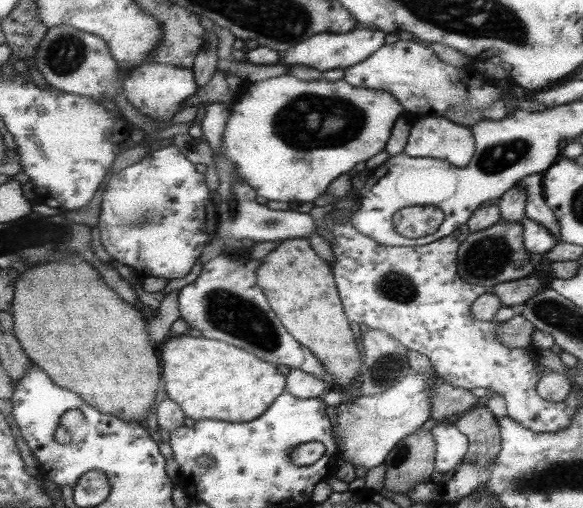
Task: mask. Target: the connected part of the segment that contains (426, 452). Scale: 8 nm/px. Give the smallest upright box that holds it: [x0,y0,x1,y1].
[383,428,436,492]

